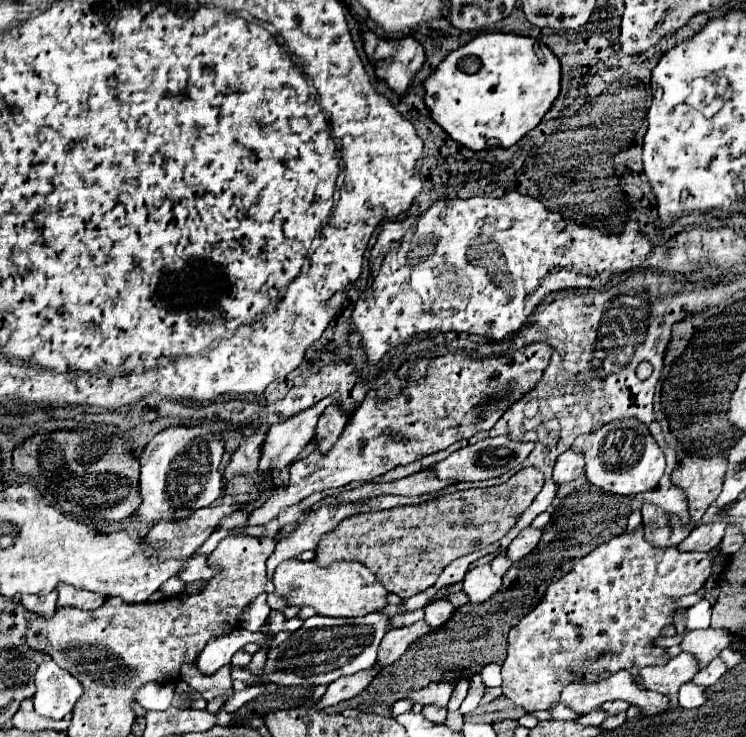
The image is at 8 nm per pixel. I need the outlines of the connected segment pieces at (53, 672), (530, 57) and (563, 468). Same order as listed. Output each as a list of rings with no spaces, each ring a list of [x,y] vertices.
[[[51,659],[39,665],[35,687],[35,713],[51,719],[63,719],[69,715],[77,699],[83,695],[83,685]]]
[[[483,33],[445,57],[437,71],[425,81],[425,91],[425,105],[429,107],[433,121],[459,145],[471,151],[481,151],[487,147],[489,139],[497,139],[501,141],[501,147],[507,149],[535,129],[559,97],[561,63],[559,57],[537,39],[513,33]]]
[[[571,449],[565,451],[563,455],[559,455],[557,463],[555,463],[555,469],[553,469],[553,481],[561,487],[561,485],[567,485],[571,481],[575,481],[581,473],[583,473],[583,457],[573,453]]]

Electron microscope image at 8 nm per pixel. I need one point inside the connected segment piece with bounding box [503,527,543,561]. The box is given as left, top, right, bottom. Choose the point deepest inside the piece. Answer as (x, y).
(525, 542)

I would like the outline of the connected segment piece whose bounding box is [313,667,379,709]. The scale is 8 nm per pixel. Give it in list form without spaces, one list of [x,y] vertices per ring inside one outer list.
[[[373,667],[373,669],[369,669],[369,671],[361,671],[361,673],[355,673],[355,675],[341,677],[341,679],[337,679],[337,681],[333,681],[333,683],[327,687],[325,695],[323,695],[313,707],[315,707],[315,709],[327,709],[327,707],[333,707],[333,705],[337,705],[337,703],[341,703],[341,701],[345,701],[345,699],[355,697],[359,691],[363,691],[363,689],[369,685],[369,681],[371,681],[373,675],[377,675],[377,673],[379,673],[379,667]]]

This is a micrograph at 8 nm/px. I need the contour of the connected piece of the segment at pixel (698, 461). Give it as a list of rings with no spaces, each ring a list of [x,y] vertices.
[[[685,457],[671,473],[673,485],[677,485],[689,505],[691,523],[699,523],[707,507],[719,497],[723,477],[727,471],[727,457]]]

